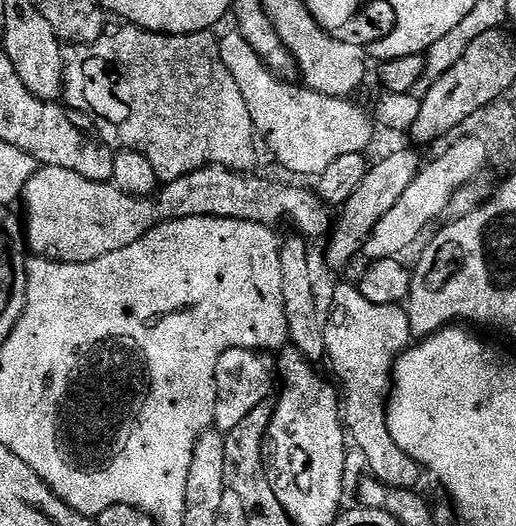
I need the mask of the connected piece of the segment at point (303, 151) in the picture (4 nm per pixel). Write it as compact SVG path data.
M237 31L219 37L219 50L225 67L229 67L233 79L237 79L237 87L245 98L245 105L254 121L256 132L262 138L267 137L267 143L276 159L287 170L299 175L318 177L334 159L339 159L342 155L366 152L375 130L375 123L361 108L353 104L352 100L313 92L306 86L297 83L293 85L294 82L275 76L257 55L257 51Z

